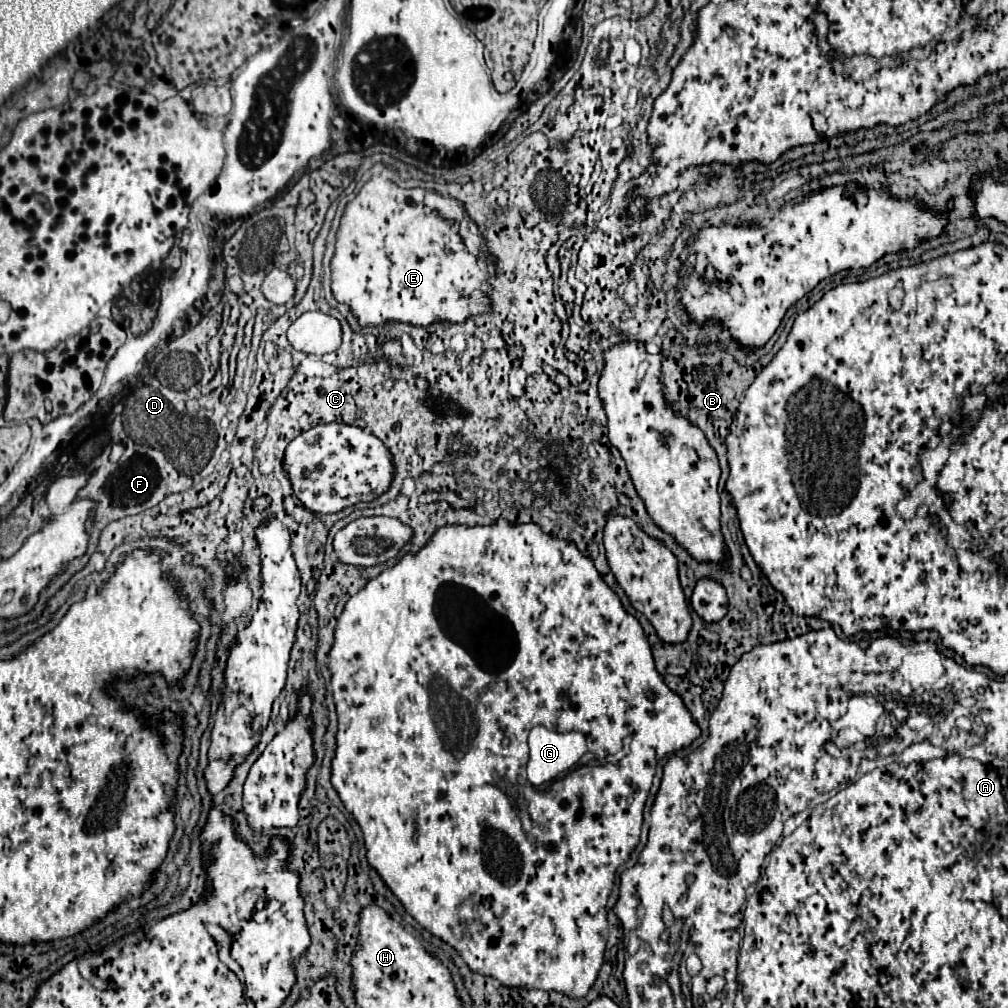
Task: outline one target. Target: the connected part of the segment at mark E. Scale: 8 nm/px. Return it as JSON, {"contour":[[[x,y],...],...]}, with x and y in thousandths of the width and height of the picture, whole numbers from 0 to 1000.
{"contour":[[[372,174],[342,207],[334,229],[334,247],[328,259],[328,287],[334,299],[348,305],[358,322],[378,322],[390,316],[424,324],[432,318],[457,320],[465,313],[485,309],[483,291],[487,287],[485,277],[489,273],[489,263],[463,249],[453,233],[453,221],[439,219],[432,209],[422,207],[420,191],[422,188],[398,188],[386,178]]]}

